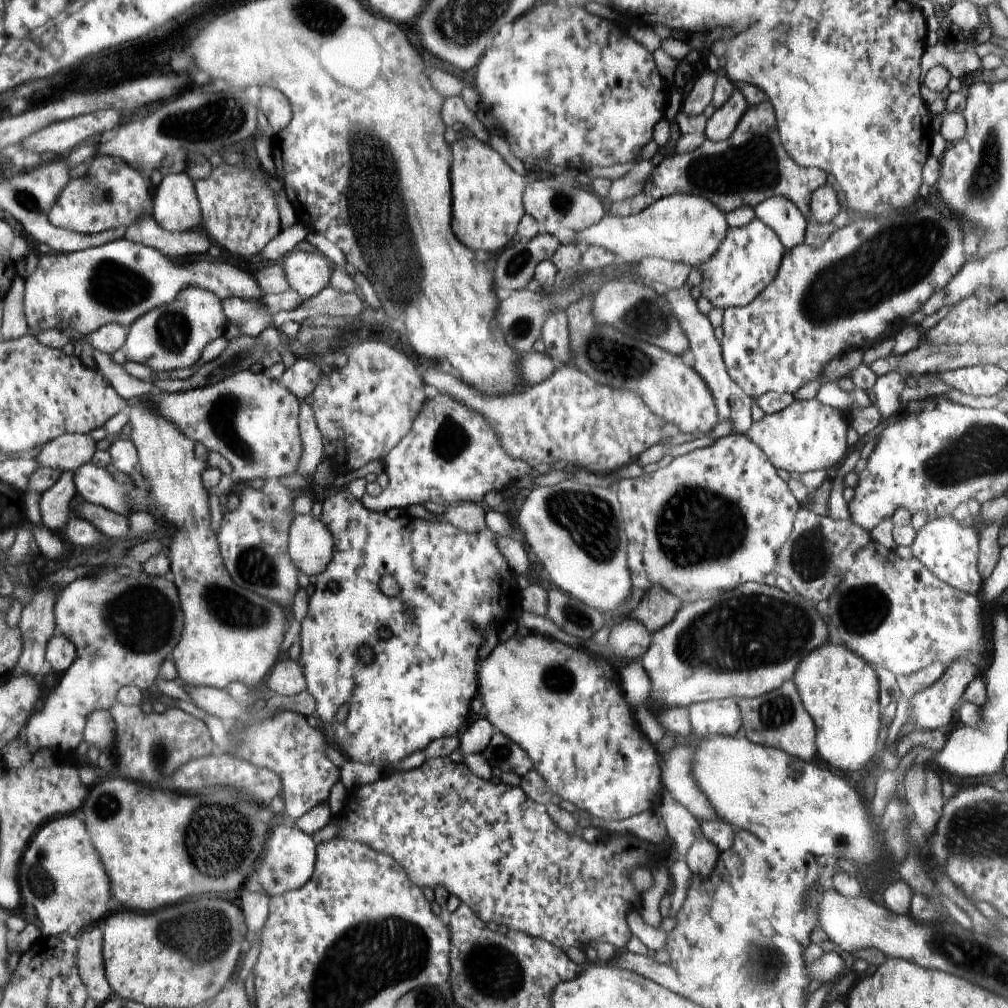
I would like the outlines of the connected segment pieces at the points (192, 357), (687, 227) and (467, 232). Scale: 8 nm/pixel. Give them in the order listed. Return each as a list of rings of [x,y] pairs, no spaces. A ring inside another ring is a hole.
[[[188,286],[172,304],[158,307],[132,325],[125,344],[127,360],[145,364],[157,374],[192,368],[214,340],[226,337],[229,328],[225,303],[218,294],[200,286]]]
[[[673,194],[661,198],[648,209],[632,216],[606,215],[597,225],[592,225],[572,236],[574,244],[600,246],[617,257],[619,263],[636,262],[644,256],[660,257],[674,262],[686,262],[691,267],[706,264],[728,232],[725,214],[708,198],[696,194]]]
[[[461,134],[453,142],[454,160],[454,234],[462,240],[466,246],[479,250],[487,255],[489,252],[502,250],[510,238],[516,234],[516,226],[525,215],[524,192],[531,181],[530,176],[524,176],[512,170],[498,152],[494,152],[488,144],[476,140],[475,136]]]

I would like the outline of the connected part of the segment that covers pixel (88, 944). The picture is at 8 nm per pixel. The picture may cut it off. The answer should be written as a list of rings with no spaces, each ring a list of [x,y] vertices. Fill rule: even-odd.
[[[94,928],[86,930],[80,937],[82,978],[89,987],[91,998],[95,999],[99,1005],[108,1002],[116,994],[107,973],[104,931],[104,928]]]

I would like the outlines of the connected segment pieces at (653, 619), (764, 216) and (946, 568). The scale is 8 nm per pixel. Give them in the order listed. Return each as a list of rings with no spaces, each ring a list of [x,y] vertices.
[[[654,586],[653,589],[646,590],[645,597],[626,616],[642,622],[652,635],[668,626],[680,612],[681,599],[676,596],[666,592],[662,586]]]
[[[767,198],[753,209],[755,217],[774,230],[787,251],[804,242],[809,220],[788,198]]]
[[[965,514],[958,520],[956,520],[956,516],[952,516],[927,522],[922,530],[915,533],[910,550],[918,562],[929,567],[939,579],[942,579],[942,582],[947,582],[950,586],[965,591],[966,594],[978,595],[982,588],[982,576],[978,572],[980,538],[978,538],[976,528],[960,522],[965,518]]]

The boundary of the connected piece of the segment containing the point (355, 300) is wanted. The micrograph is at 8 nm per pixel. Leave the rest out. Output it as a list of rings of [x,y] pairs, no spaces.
[[[332,286],[321,290],[316,296],[303,300],[296,310],[282,310],[272,315],[270,327],[278,329],[283,323],[294,321],[302,323],[306,318],[320,318],[331,315],[334,318],[343,316],[356,317],[364,310],[364,302],[356,293],[338,292]]]

